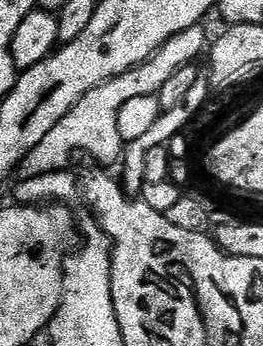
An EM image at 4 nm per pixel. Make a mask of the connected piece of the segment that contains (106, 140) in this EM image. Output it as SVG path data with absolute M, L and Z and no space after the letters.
M197 25L177 32L177 36L170 38L152 58L146 58L140 66L134 66L129 72L116 78L110 78L108 82L103 82L97 88L85 92L85 96L81 96L81 100L77 100L77 104L73 104L73 108L69 108L69 112L65 112L65 116L61 116L61 120L57 120L57 125L41 139L41 144L37 144L37 148L33 148L33 152L29 152L29 156L25 156L25 160L21 160L17 171L18 177L20 179L32 178L49 172L66 170L72 165L70 162L74 160L75 154L88 154L89 157L96 158L99 161L96 163L99 164L107 164L103 162L118 163L125 153L121 128L117 126L118 117L121 116L121 108L125 108L125 104L137 96L158 95L160 88L173 77L173 72L177 72L177 68L192 65L196 61L195 57L202 50L204 53L209 46L209 37L207 38L203 29L202 25Z

